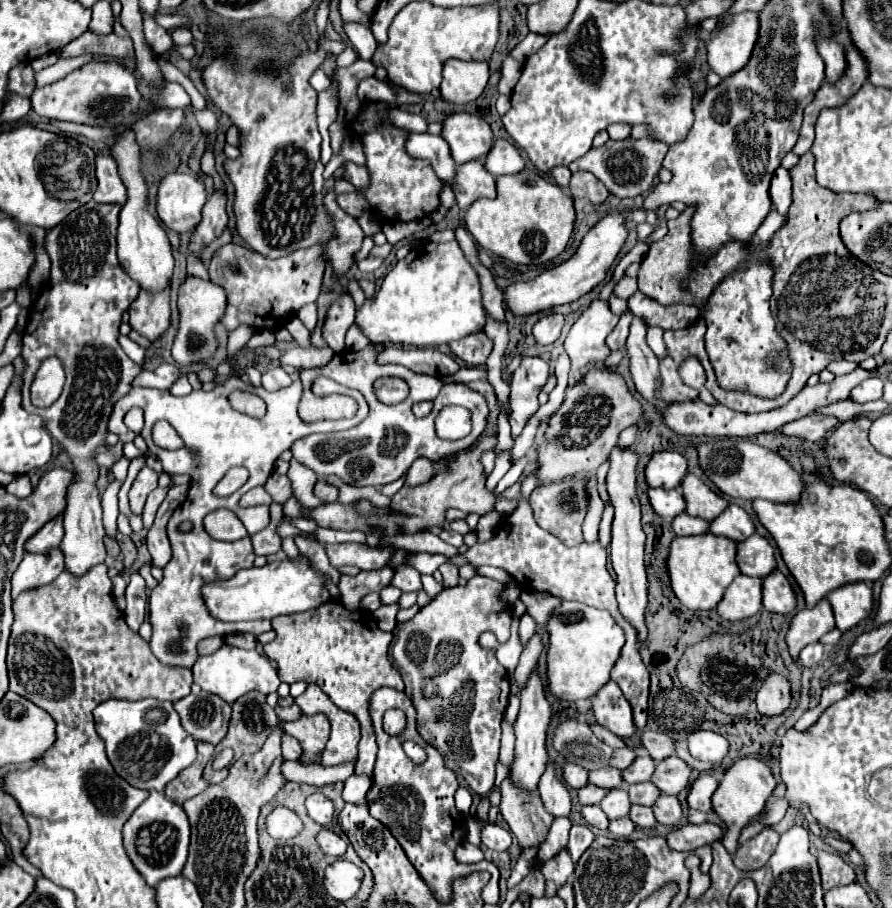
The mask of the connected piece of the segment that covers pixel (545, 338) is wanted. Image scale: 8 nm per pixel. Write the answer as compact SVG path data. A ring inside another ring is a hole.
M550 313L544 315L536 325L534 325L534 337L540 345L552 345L562 331L564 325L564 315L560 313Z

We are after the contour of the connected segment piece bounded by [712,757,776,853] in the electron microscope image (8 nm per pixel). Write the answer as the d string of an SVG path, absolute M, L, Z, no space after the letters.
M744 757L744 759L738 759L722 777L720 781L720 787L716 789L714 797L712 797L712 805L714 805L714 811L726 821L728 829L726 829L726 837L724 837L724 847L726 851L734 851L736 849L736 843L738 843L738 835L740 835L740 829L750 821L754 819L766 805L770 793L774 791L776 787L776 779L772 777L772 771L770 767L756 759L756 757Z

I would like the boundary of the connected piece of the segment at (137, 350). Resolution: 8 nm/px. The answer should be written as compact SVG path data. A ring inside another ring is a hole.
M122 335L120 337L120 345L122 345L122 349L128 353L128 357L134 361L134 363L138 363L138 365L142 365L144 363L144 355L146 355L146 349L144 347L140 347L136 341L132 341L128 335Z

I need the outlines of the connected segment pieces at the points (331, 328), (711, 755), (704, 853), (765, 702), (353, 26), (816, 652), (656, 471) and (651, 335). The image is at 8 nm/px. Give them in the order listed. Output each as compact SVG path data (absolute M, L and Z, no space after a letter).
M350 293L340 295L328 309L326 321L322 327L322 335L330 349L336 353L344 349L344 337L346 331L355 321L356 308Z
M696 731L688 737L688 751L694 759L720 765L730 751L730 743L714 731Z
M708 845L706 847L700 847L700 849L694 851L694 855L700 857L700 871L702 873L708 873L708 869L712 865L712 851L710 851L710 847Z
M778 673L766 677L762 689L756 695L758 711L766 717L776 717L782 715L790 707L790 703L792 703L792 693L786 677Z
M344 21L344 33L348 35L352 47L356 49L356 53L360 55L360 59L366 59L370 61L372 59L372 53L376 51L376 39L372 37L372 31L368 25L364 23L350 23L350 21Z
M812 643L812 645L804 647L804 649L800 651L800 655L798 655L798 659L800 659L800 663L802 663L804 667L814 667L814 665L818 665L818 663L822 661L822 657L824 657L824 645L822 645L822 643Z
M662 451L652 457L646 467L646 481L648 485L660 489L676 489L684 479L688 469L688 461L674 451Z
M658 327L650 329L650 331L648 331L648 335L646 335L648 347L650 347L650 349L656 353L656 357L658 357L658 359L668 357L668 351L666 351L666 345L664 345L662 335L664 335L664 331L662 331L662 329L658 329Z

